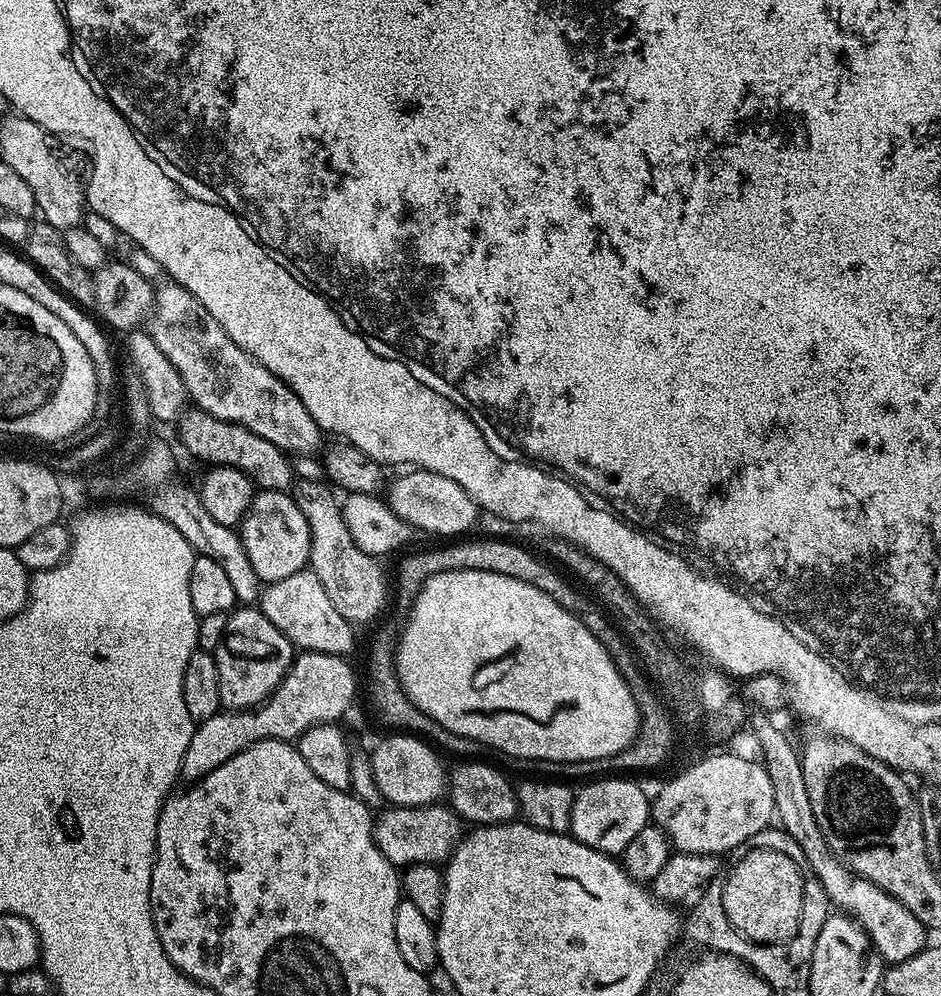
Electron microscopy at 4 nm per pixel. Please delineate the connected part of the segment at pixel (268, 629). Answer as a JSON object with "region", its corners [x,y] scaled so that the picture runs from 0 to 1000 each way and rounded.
{"region":[[[259,608],[242,618],[238,640],[227,658],[232,669],[235,708],[242,713],[262,713],[281,706],[298,688],[312,662],[312,650],[282,620],[275,609]]]}

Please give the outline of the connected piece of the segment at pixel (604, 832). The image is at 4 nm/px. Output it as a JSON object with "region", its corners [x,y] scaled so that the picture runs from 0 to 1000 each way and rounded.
{"region":[[[656,779],[630,782],[610,797],[605,836],[620,848],[646,858],[660,858],[671,842],[685,831],[692,822],[692,802],[673,782]]]}

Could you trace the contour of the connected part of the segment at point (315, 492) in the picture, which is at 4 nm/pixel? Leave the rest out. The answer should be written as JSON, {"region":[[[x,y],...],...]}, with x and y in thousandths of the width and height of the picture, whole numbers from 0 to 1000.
{"region":[[[319,482],[312,490],[312,501],[317,512],[325,519],[329,528],[329,560],[327,561],[330,574],[338,578],[351,605],[359,612],[363,620],[370,622],[375,629],[391,627],[408,610],[408,597],[414,594],[414,590],[408,587],[408,574],[404,571],[405,563],[399,558],[387,556],[380,552],[376,540],[372,540],[372,532],[368,532],[366,517],[361,512],[362,503],[357,502],[358,495],[348,485],[340,482]]]}

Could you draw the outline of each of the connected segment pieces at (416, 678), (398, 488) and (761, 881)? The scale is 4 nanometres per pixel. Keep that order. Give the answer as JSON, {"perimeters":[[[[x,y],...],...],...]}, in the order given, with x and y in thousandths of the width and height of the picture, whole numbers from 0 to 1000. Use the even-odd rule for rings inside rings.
{"perimeters":[[[[470,572],[465,576],[453,580],[450,588],[440,596],[438,609],[433,611],[431,618],[434,618],[434,623],[430,624],[429,632],[425,635],[425,643],[423,639],[423,646],[419,651],[421,676],[425,682],[425,688],[427,689],[427,693],[431,693],[436,705],[440,705],[440,709],[444,709],[444,713],[448,713],[448,717],[461,721],[461,725],[474,729],[474,733],[478,733],[482,737],[491,737],[491,741],[499,741],[504,745],[510,745],[523,755],[524,753],[527,755],[537,755],[540,759],[549,759],[550,762],[562,763],[562,765],[583,763],[584,765],[595,766],[627,765],[628,763],[649,764],[651,759],[667,752],[675,745],[677,737],[680,736],[681,721],[680,714],[676,708],[676,702],[670,693],[670,689],[661,681],[657,669],[648,661],[644,649],[640,649],[640,645],[635,645],[635,641],[631,641],[631,637],[627,637],[624,629],[609,614],[601,612],[593,604],[589,604],[589,600],[584,600],[584,596],[576,596],[576,592],[572,592],[572,588],[563,588],[563,584],[555,584],[550,580],[542,580],[538,576],[525,576],[521,572]]],[[[452,470],[429,472],[425,479],[411,487],[410,501],[414,512],[423,516],[439,532],[446,530],[459,538],[476,538],[472,540],[489,540],[506,526],[508,511],[504,500],[487,488],[487,484],[478,484],[478,480],[470,480],[470,476],[461,476]]],[[[821,851],[796,852],[794,856],[779,871],[774,882],[770,881],[768,885],[768,906],[772,919],[784,937],[798,944],[799,947],[833,947],[848,938],[855,877],[846,868],[844,861],[835,861],[835,857],[827,857],[827,853]]]]}

